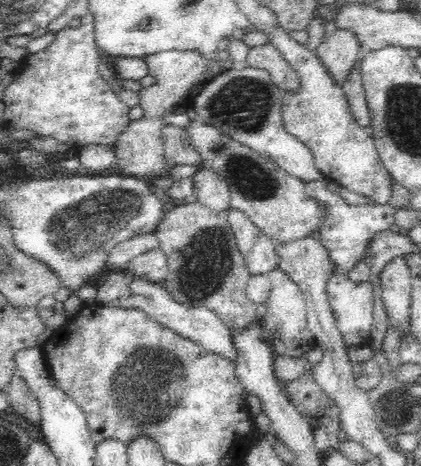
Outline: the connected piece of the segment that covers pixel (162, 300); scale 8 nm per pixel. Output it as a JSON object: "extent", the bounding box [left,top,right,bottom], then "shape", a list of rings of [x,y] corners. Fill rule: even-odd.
{"extent":[98,268,238,364],"shape":[[[112,268],[106,274],[106,280],[98,286],[98,300],[100,306],[116,306],[116,308],[130,308],[130,310],[142,310],[150,320],[156,320],[160,326],[170,328],[172,332],[176,332],[180,338],[184,336],[184,340],[192,340],[194,344],[200,344],[202,348],[206,348],[208,352],[220,356],[222,360],[228,360],[232,364],[238,362],[238,352],[234,346],[234,338],[232,332],[228,330],[228,326],[218,320],[218,316],[206,308],[192,308],[180,302],[174,302],[168,294],[168,290],[162,284],[150,282],[146,278],[136,276],[130,270],[124,268]]]}

